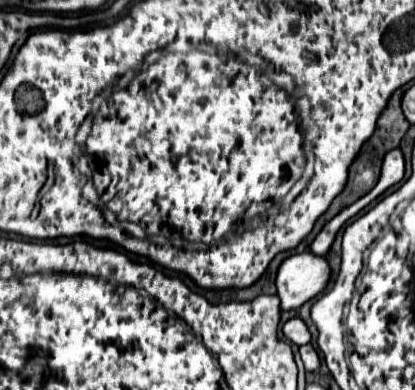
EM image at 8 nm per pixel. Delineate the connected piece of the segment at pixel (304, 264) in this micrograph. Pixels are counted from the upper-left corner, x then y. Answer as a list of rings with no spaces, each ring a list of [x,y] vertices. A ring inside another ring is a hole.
[[[311,252],[295,254],[283,260],[275,280],[281,310],[297,310],[307,300],[321,294],[327,286],[329,274],[331,270],[327,260]]]

